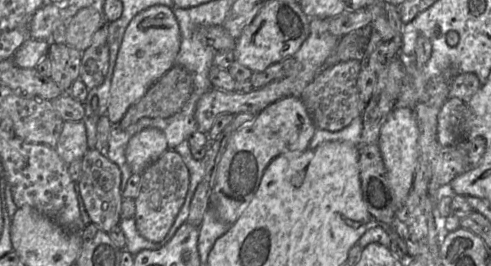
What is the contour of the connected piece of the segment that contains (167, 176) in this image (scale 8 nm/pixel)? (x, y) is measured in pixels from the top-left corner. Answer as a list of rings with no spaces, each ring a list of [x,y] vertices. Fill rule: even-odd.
[[[167,150],[141,175],[140,191],[135,198],[135,224],[140,235],[154,243],[162,241],[181,210],[189,189],[190,174],[180,154]]]

